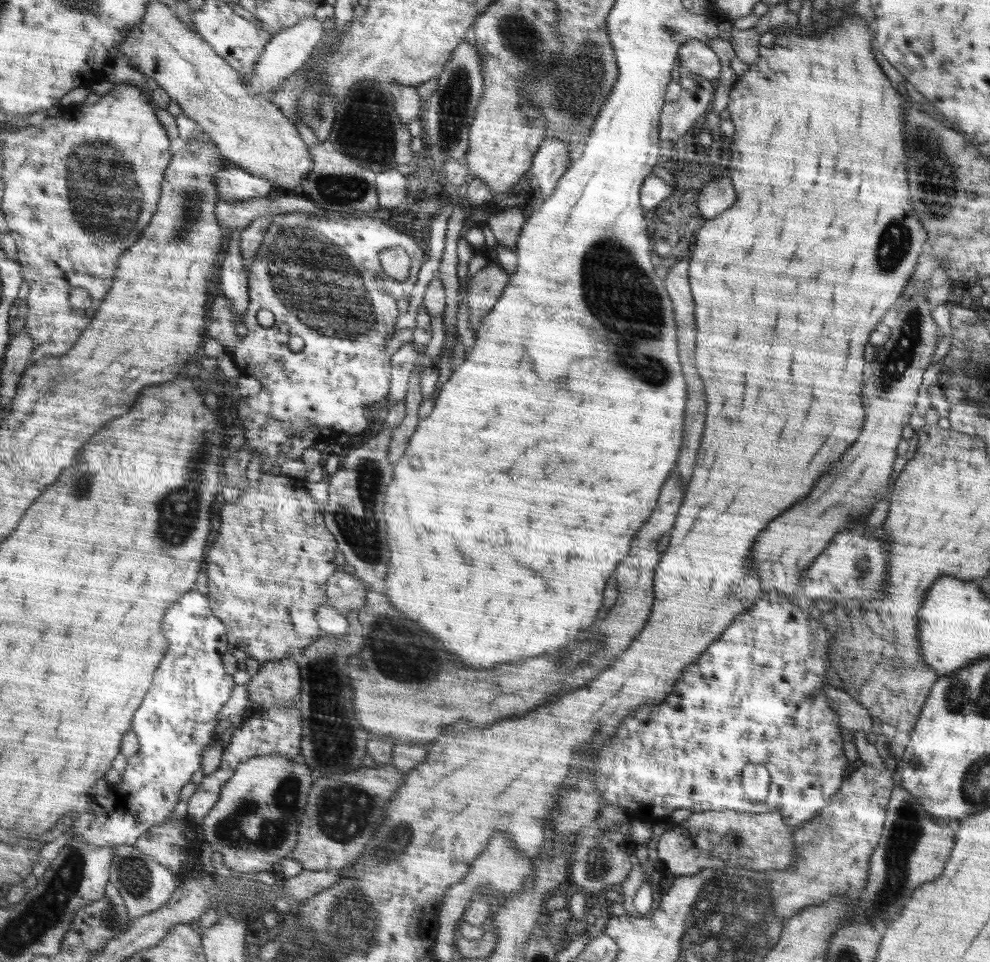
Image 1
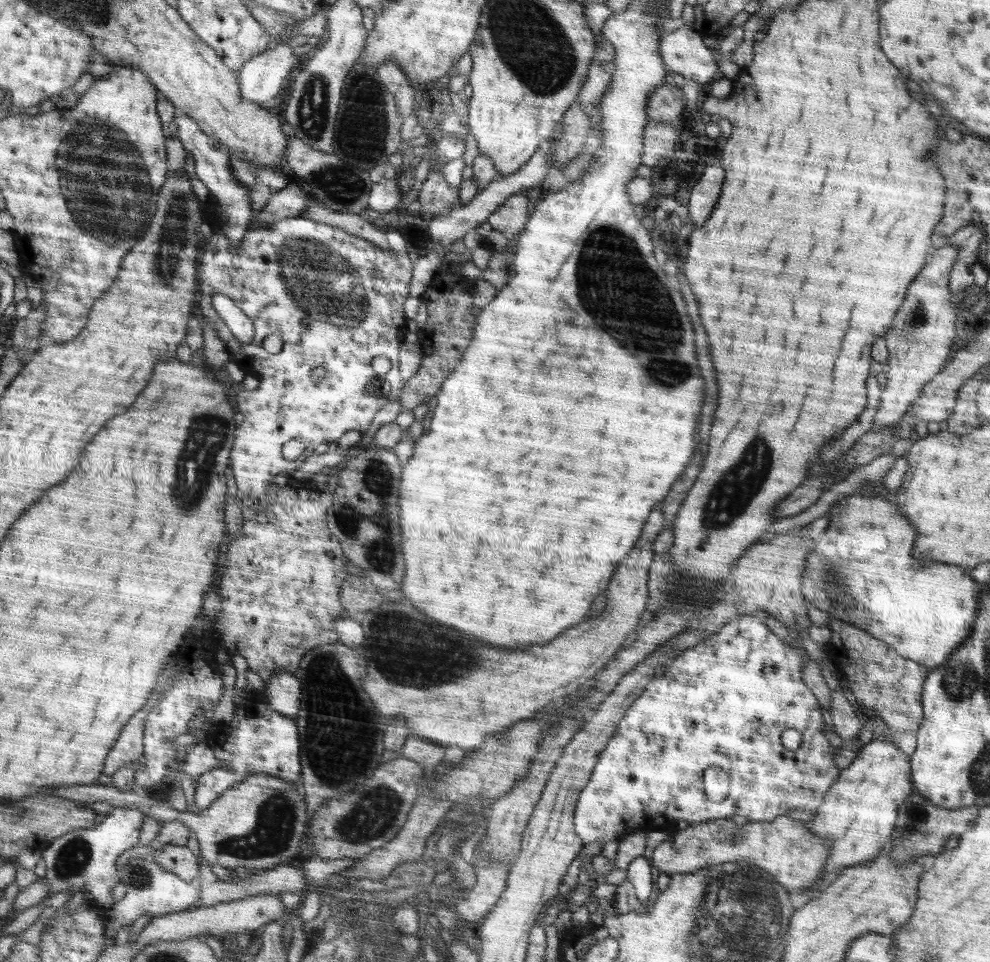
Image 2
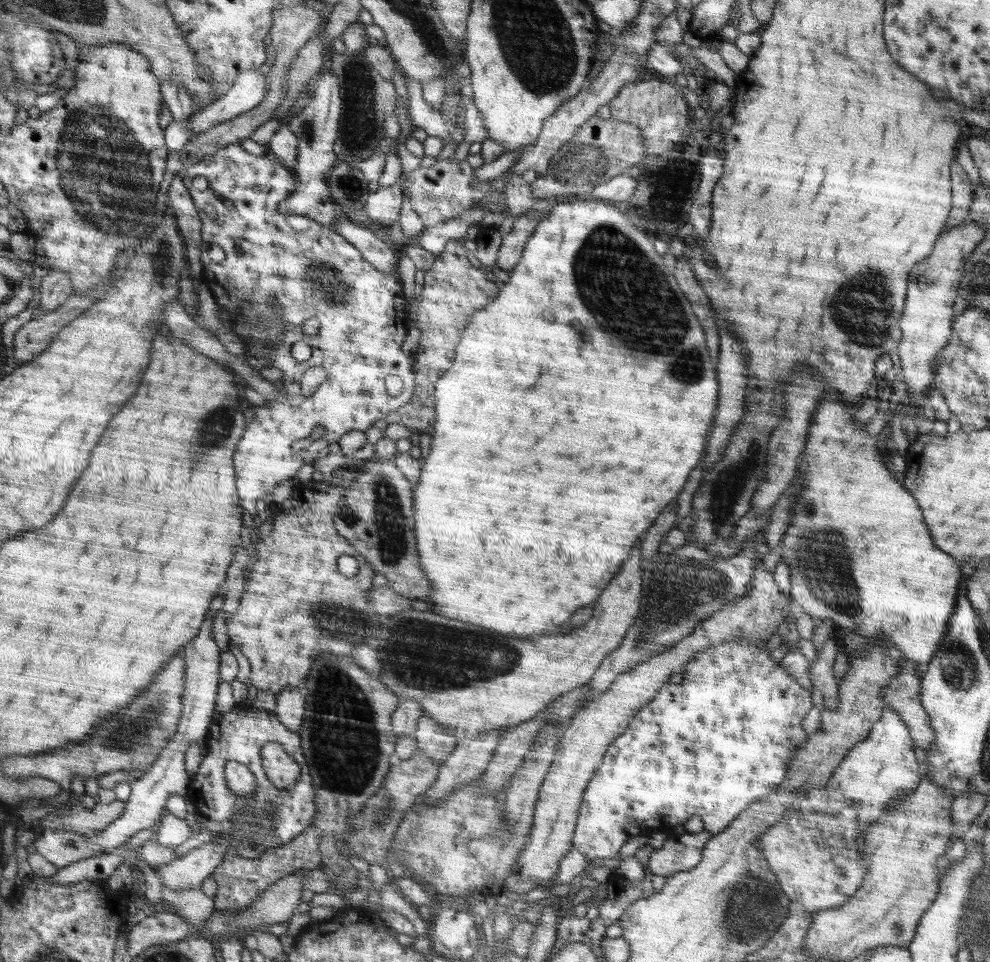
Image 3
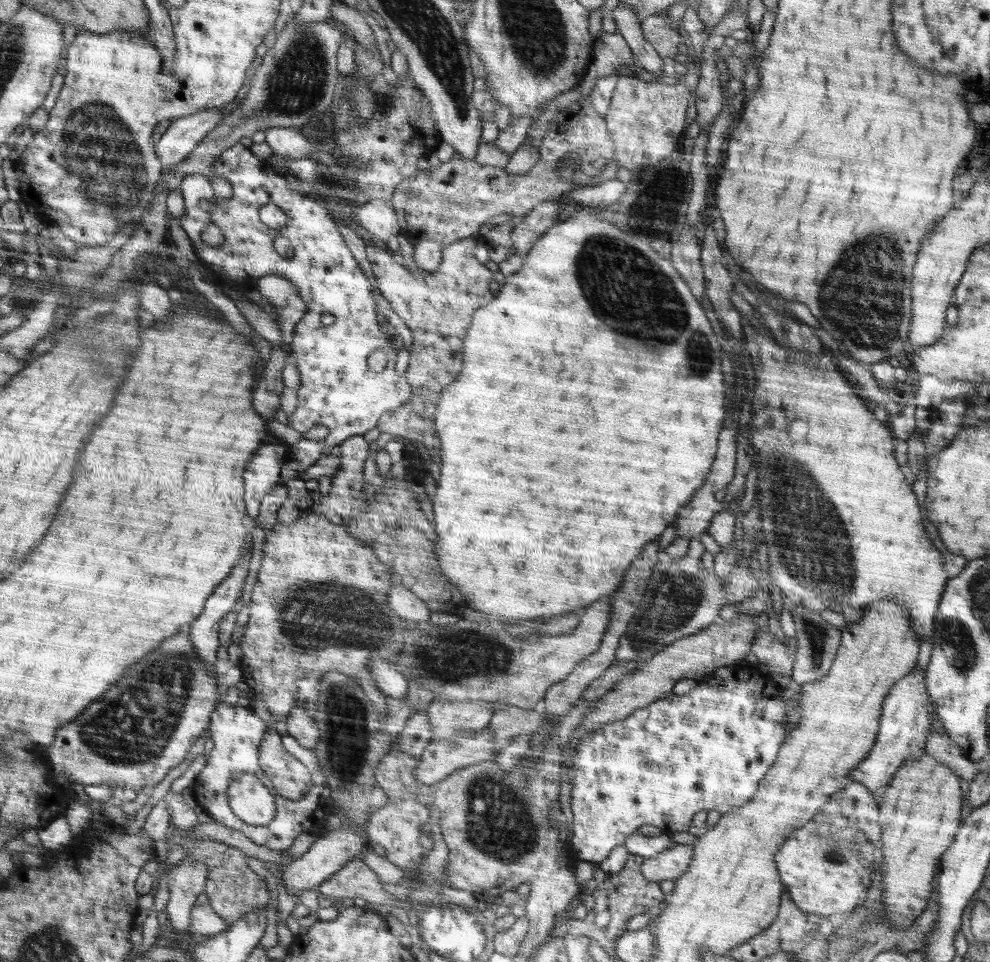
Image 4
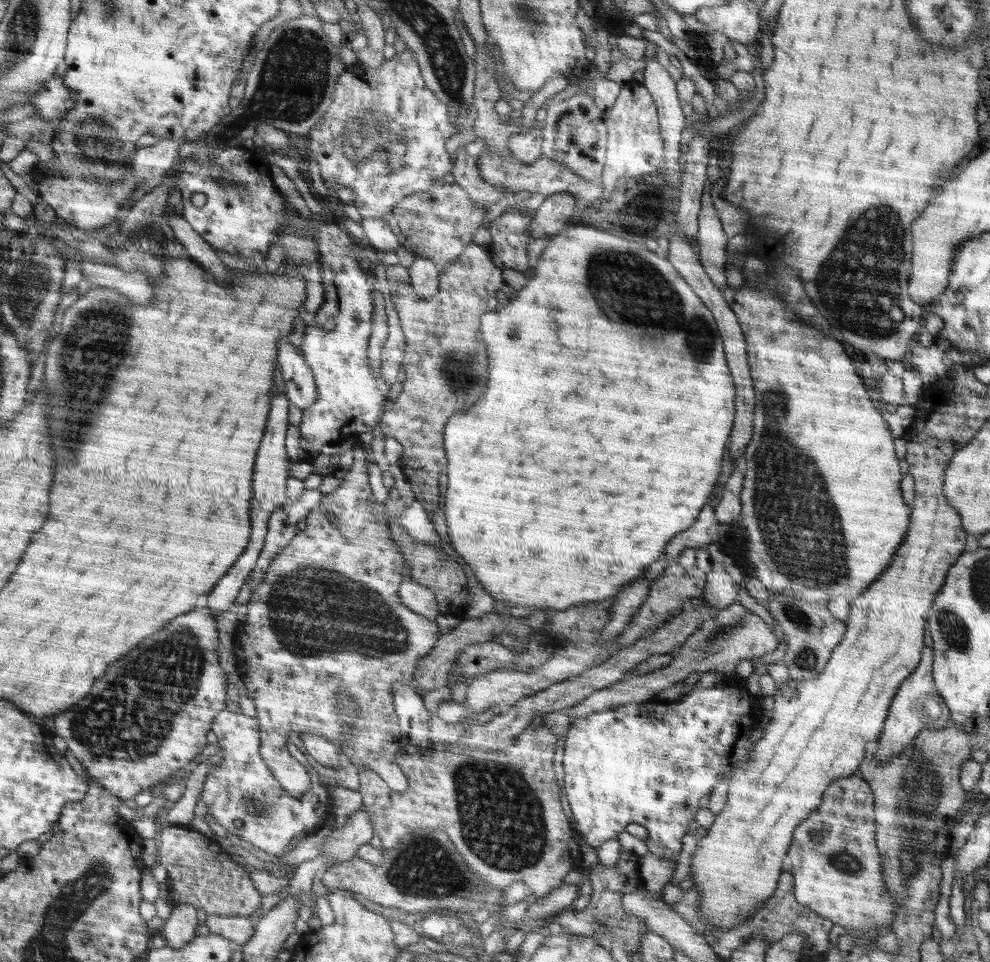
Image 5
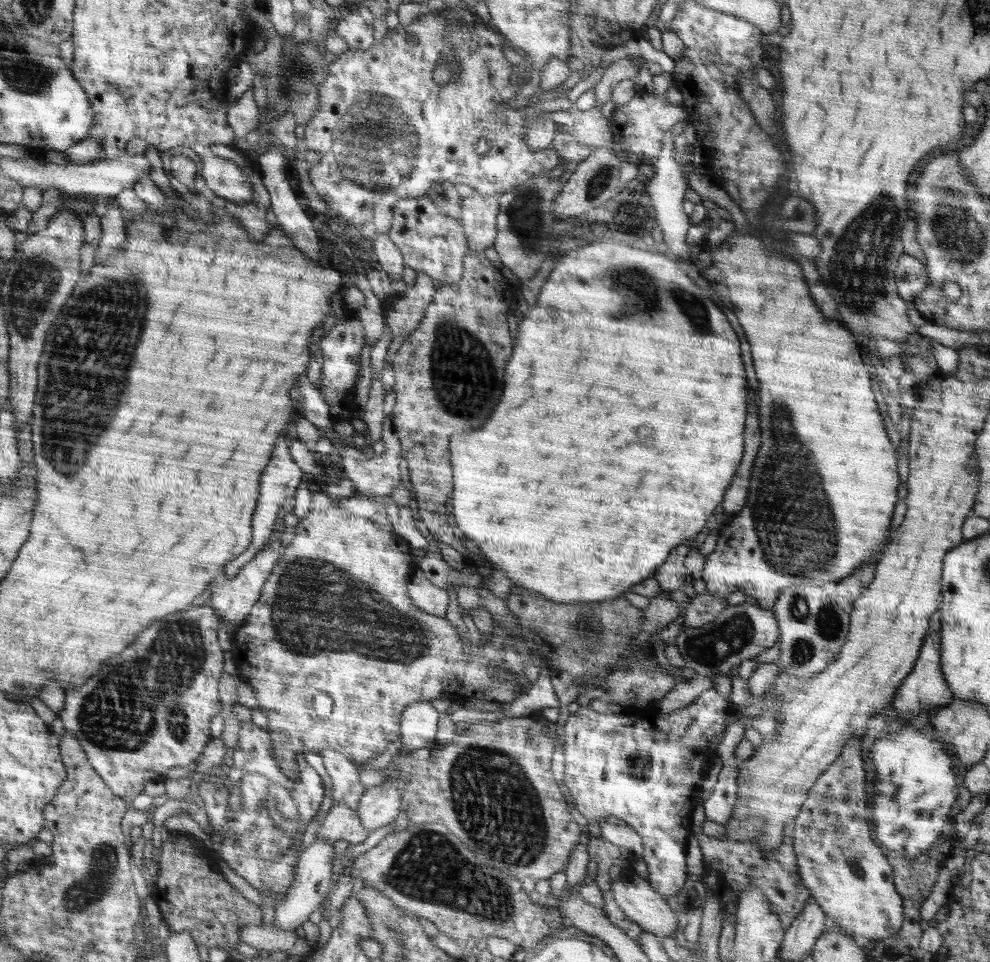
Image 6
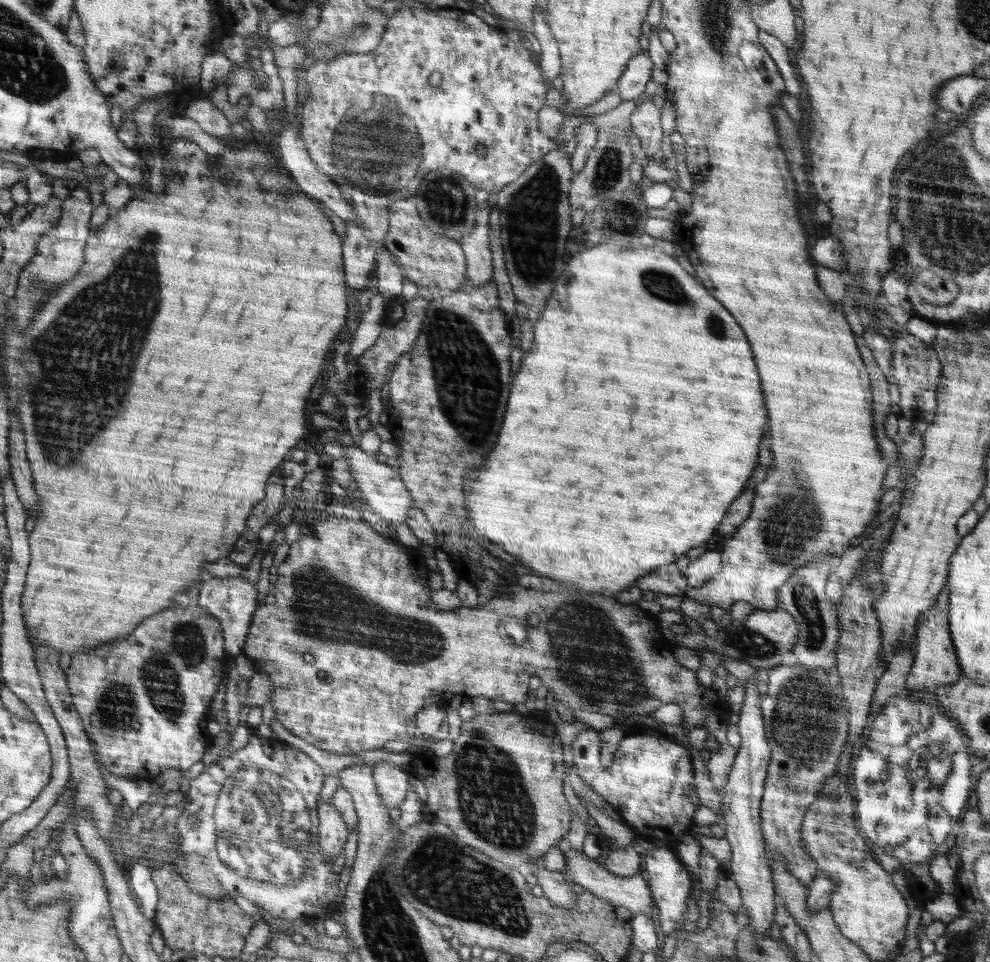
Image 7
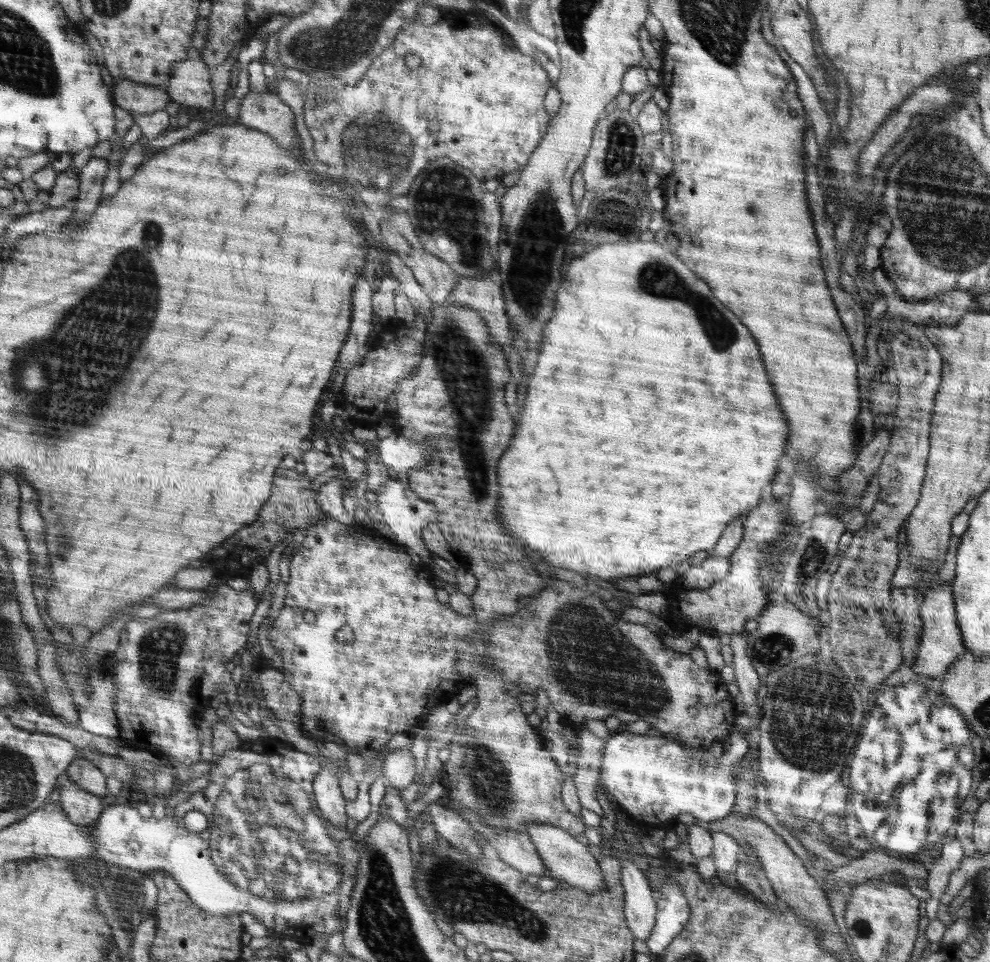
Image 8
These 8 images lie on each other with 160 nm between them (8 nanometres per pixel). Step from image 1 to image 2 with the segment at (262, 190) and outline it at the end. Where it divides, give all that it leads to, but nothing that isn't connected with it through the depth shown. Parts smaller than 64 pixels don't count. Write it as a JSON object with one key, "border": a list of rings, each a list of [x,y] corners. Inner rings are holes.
{"border":[[[178,109],[175,110],[174,116],[178,123],[177,136],[185,151],[192,154],[194,158],[194,166],[198,171],[196,178],[202,180],[210,192],[216,196],[218,203],[225,206],[229,224],[224,232],[231,244],[230,247],[239,247],[237,244],[242,240],[252,218],[251,202],[249,201],[250,188],[246,188],[235,179],[228,162],[228,152],[209,144],[209,136],[200,130],[198,123],[191,116]]]}

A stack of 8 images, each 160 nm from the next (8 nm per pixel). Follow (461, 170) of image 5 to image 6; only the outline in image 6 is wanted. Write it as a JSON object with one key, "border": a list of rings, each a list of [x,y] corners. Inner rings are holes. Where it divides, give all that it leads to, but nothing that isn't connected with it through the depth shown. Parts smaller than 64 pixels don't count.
{"border":[[[477,191],[473,195],[462,197],[464,202],[459,219],[467,235],[469,252],[484,252],[495,243],[500,197],[501,195],[482,195]]]}

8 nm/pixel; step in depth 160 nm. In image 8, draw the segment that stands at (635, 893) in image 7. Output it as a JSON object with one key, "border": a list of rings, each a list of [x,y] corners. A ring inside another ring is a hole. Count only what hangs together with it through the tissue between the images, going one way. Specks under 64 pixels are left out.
{"border":[[[532,823],[526,826],[525,833],[534,843],[537,853],[540,855],[548,875],[566,881],[569,885],[576,888],[582,888],[592,894],[600,892],[603,886],[603,874],[599,867],[599,861],[593,857],[587,849],[587,846],[578,842],[570,834],[567,834],[562,828],[552,826],[552,824]]]}

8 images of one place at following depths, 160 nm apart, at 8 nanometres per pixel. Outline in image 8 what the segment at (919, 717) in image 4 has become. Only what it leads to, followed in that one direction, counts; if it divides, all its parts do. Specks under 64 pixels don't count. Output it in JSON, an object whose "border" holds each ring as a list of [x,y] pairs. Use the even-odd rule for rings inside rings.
{"border":[[[935,581],[924,592],[924,598],[920,605],[923,631],[920,638],[917,659],[911,667],[916,674],[925,674],[928,677],[940,678],[944,676],[952,662],[963,657],[963,654],[967,650],[957,623],[952,587],[948,584],[939,584],[938,581]]]}

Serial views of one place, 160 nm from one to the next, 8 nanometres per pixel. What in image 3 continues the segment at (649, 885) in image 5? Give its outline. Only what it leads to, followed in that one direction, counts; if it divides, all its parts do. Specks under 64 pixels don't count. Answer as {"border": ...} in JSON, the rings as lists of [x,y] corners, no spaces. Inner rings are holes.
{"border":[[[710,831],[685,833],[680,838],[668,840],[654,851],[647,862],[652,874],[669,877],[695,868],[702,858],[703,846],[714,836]]]}

